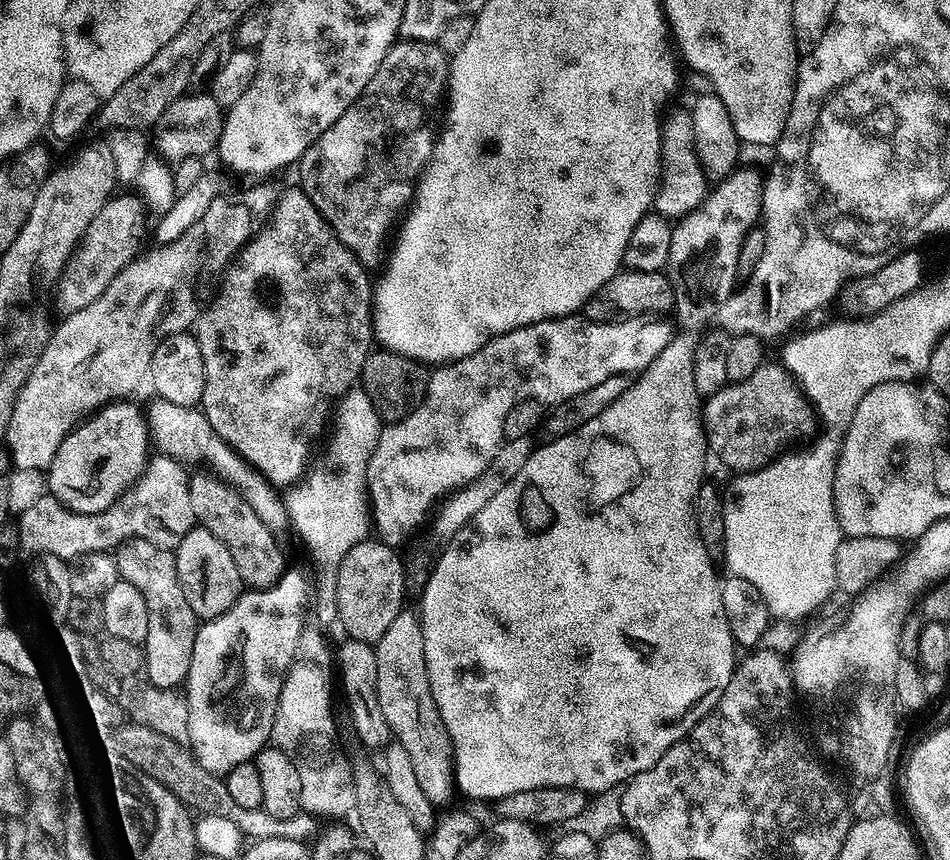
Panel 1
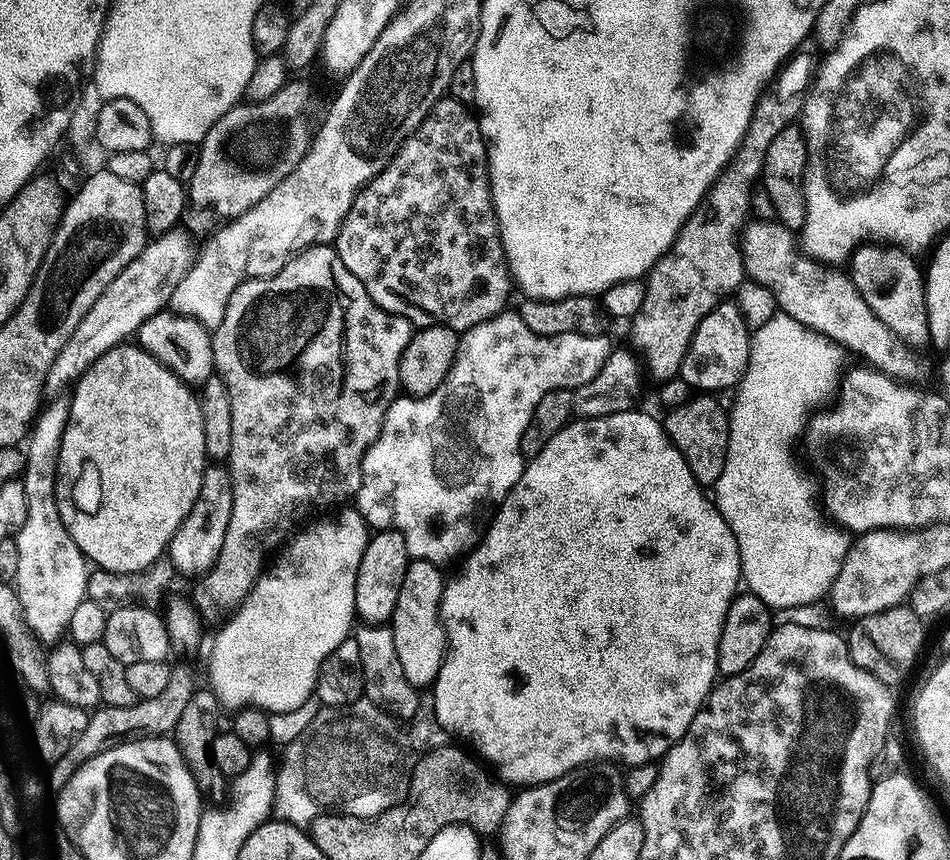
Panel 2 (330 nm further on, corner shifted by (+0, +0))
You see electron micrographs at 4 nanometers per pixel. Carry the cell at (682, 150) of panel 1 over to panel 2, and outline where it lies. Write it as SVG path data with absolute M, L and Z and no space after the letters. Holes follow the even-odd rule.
M753 219L745 223L738 237L747 279L766 286L774 294L776 306L790 318L802 322L816 332L829 336L838 346L844 344L865 356L878 372L901 382L916 382L920 376L920 360L915 351L904 344L866 306L862 294L854 286L851 275L837 267L821 264L798 250L794 234L776 220Z

